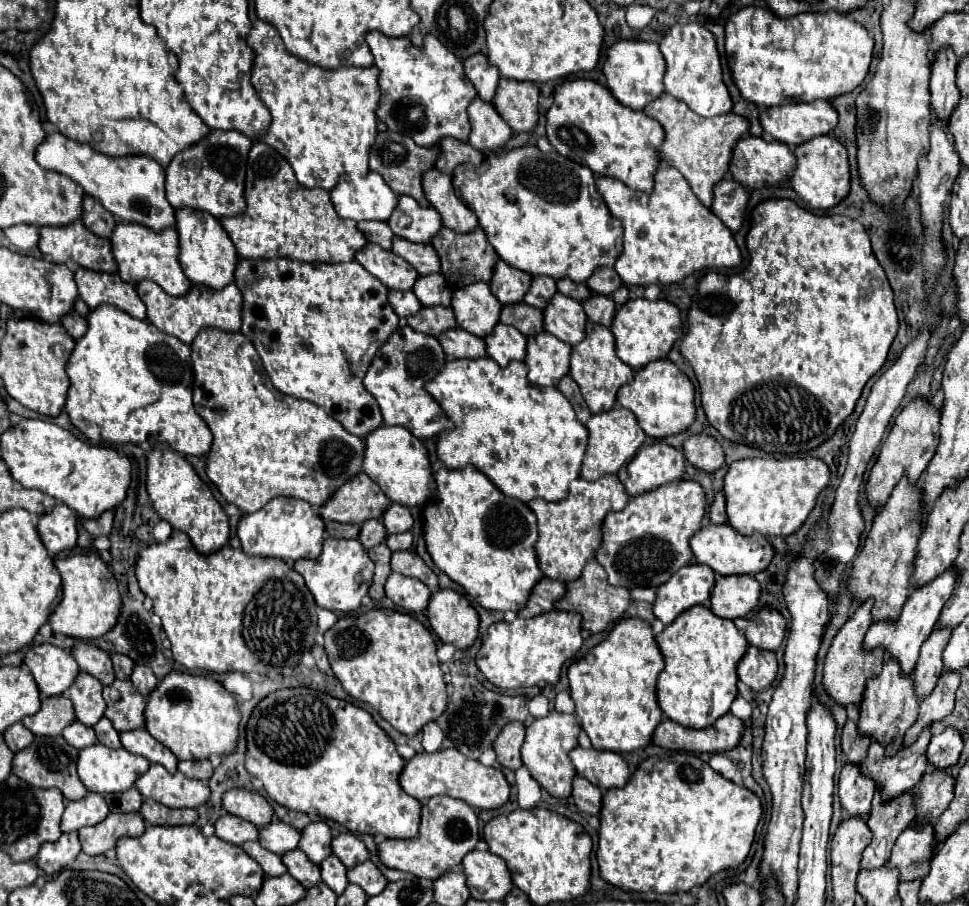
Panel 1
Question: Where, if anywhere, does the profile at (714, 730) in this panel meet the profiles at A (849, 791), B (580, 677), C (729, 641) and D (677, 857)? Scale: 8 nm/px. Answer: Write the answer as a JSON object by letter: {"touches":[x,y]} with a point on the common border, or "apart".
{"A":"apart","B":{"touches":[654,728]},"C":{"touches":[692,726]},"D":{"touches":[688,752]}}

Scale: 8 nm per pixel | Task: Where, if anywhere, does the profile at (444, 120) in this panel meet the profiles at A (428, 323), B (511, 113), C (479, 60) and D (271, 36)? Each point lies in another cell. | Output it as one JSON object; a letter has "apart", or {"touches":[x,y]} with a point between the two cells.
{"A":"apart","B":"apart","C":{"touches":[468,79]},"D":{"touches":[378,92]}}

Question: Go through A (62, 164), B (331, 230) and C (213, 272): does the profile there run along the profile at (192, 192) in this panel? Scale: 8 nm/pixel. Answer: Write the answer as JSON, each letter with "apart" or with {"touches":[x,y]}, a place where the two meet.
{"A":{"touches":[164,190]},"B":{"touches":[243,187]},"C":{"touches":[198,209]}}

